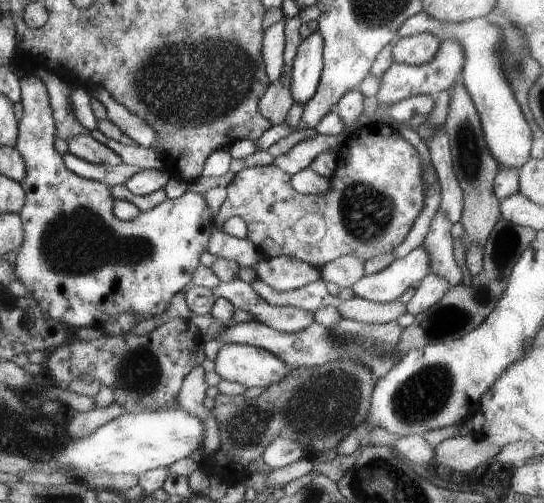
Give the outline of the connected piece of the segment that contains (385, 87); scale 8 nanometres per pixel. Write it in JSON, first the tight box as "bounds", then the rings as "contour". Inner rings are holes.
{"bounds":[374,39,465,105],"contour":[[[444,39],[438,46],[438,51],[428,63],[422,65],[408,65],[392,62],[390,67],[380,75],[380,87],[374,95],[377,105],[394,105],[398,101],[413,95],[435,96],[439,91],[449,91],[460,80],[460,73],[464,68],[465,55],[462,45],[456,39]]]}

